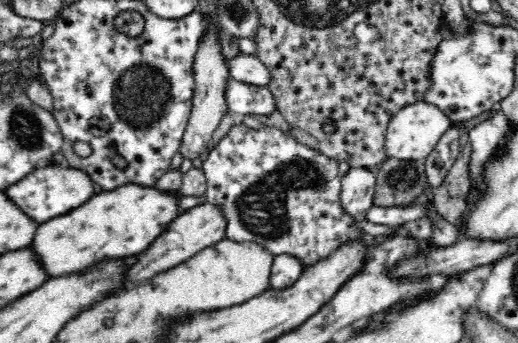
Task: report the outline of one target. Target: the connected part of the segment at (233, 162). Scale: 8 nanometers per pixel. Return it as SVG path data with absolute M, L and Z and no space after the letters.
M239 121L217 146L210 147L207 159L200 160L200 164L206 175L206 203L213 203L224 211L227 220L225 238L235 243L252 241L275 256L292 254L309 267L347 243L362 241L371 245L375 242L375 237L353 226L355 217L343 208L339 198L344 176L340 163L320 150L299 143L291 134L273 125L255 130Z

